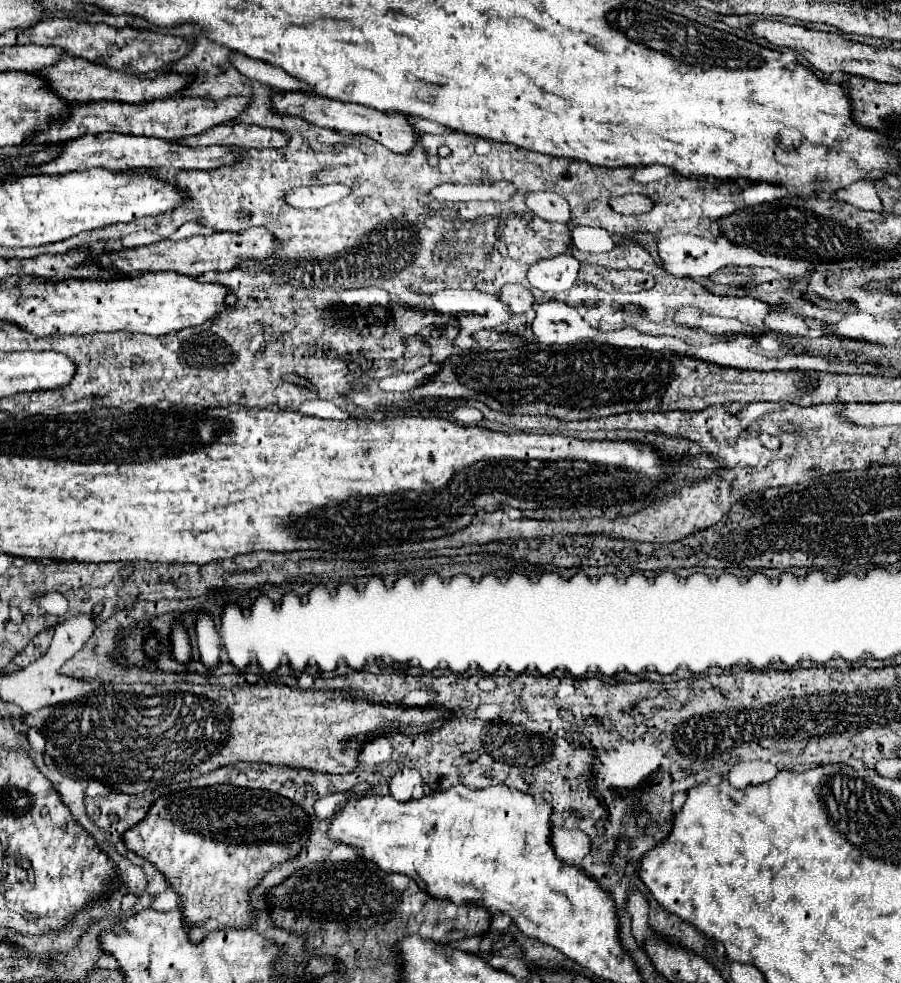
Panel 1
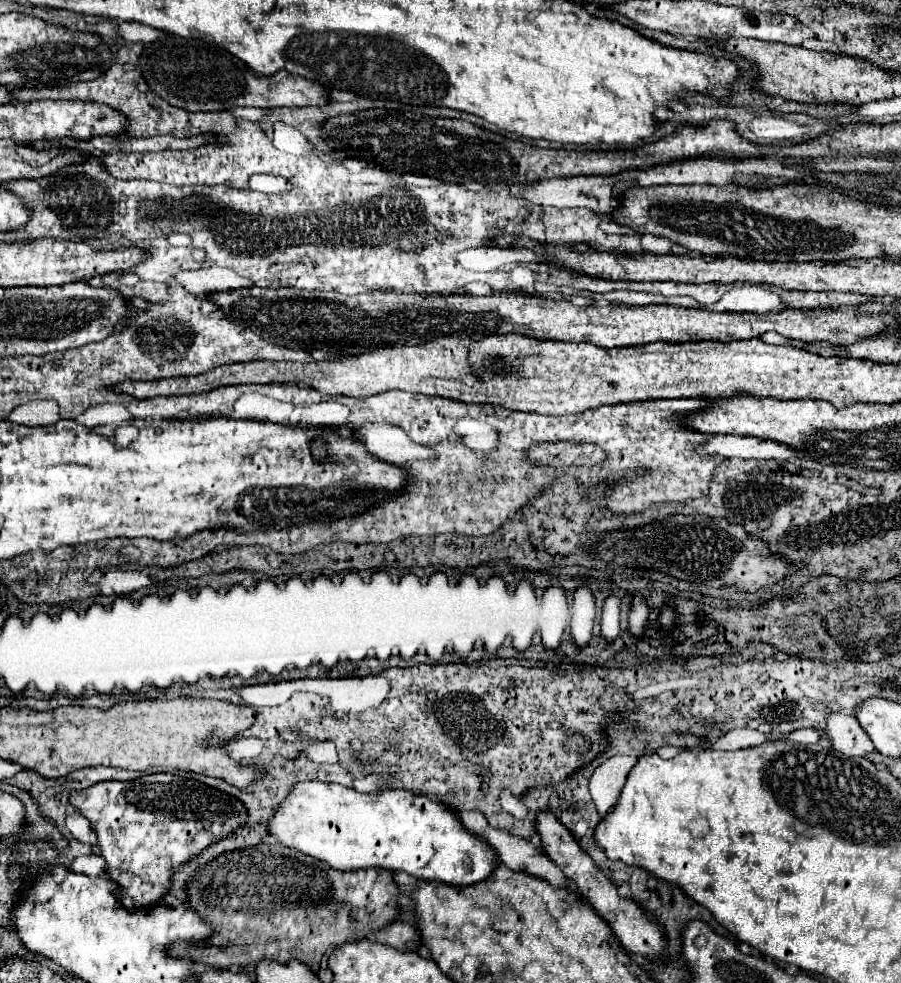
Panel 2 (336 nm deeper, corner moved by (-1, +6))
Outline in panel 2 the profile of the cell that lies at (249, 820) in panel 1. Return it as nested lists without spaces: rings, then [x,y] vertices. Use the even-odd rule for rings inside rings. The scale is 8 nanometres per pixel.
[[[149,774],[131,782],[99,782],[99,786],[71,794],[71,804],[93,824],[99,838],[99,854],[107,860],[107,874],[113,882],[121,884],[121,902],[131,906],[131,910],[145,910],[161,904],[163,896],[171,890],[173,874],[181,866],[247,824],[247,808],[235,796],[231,798],[227,792],[175,774]]]

